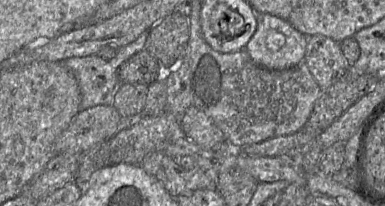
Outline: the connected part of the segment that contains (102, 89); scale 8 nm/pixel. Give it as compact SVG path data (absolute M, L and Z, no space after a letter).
M145 31L133 42L118 48L115 57L109 61L105 61L97 55L72 57L63 61L57 61L63 63L63 65L74 75L78 82L81 93L80 111L98 105L113 104L114 96L121 86L121 81L118 75L119 67L134 54L144 49L148 35L149 31Z

